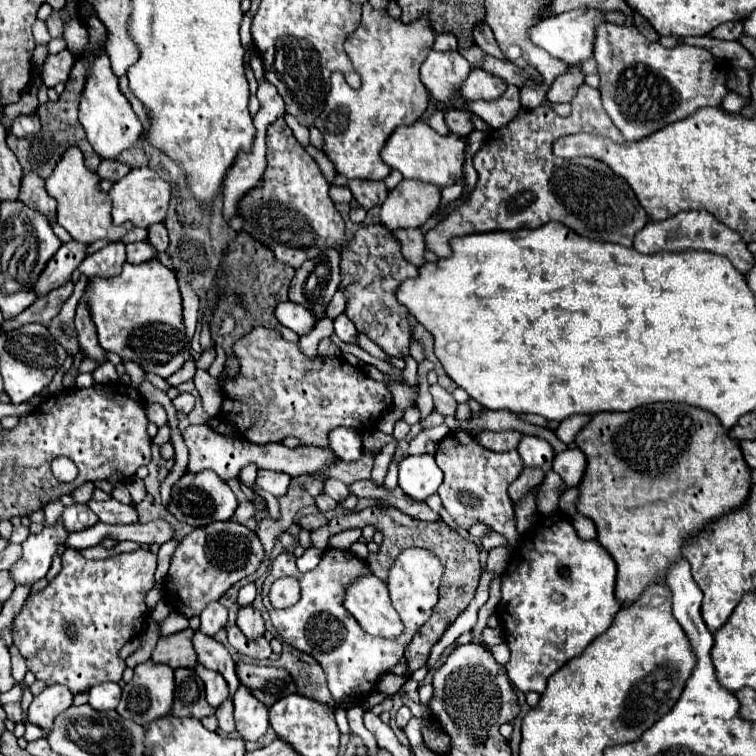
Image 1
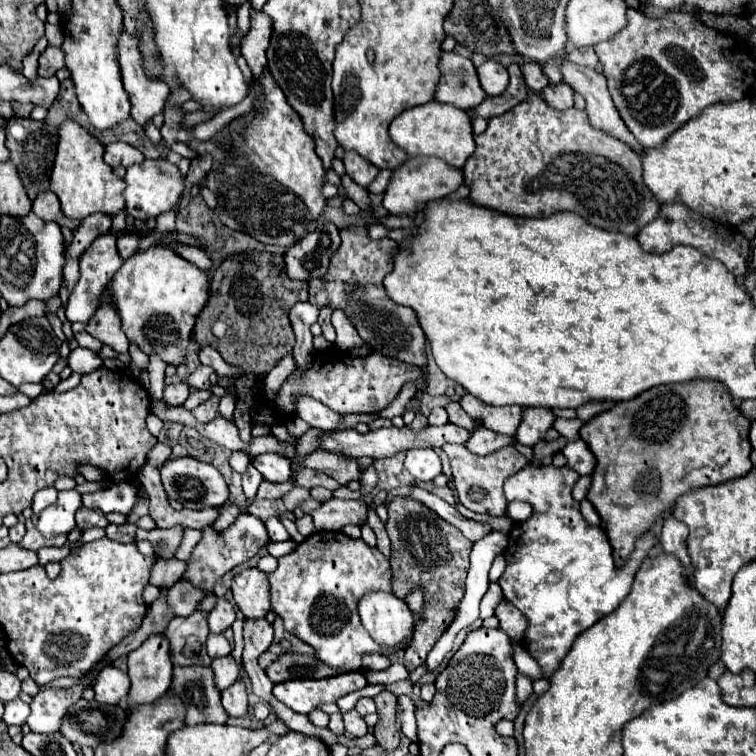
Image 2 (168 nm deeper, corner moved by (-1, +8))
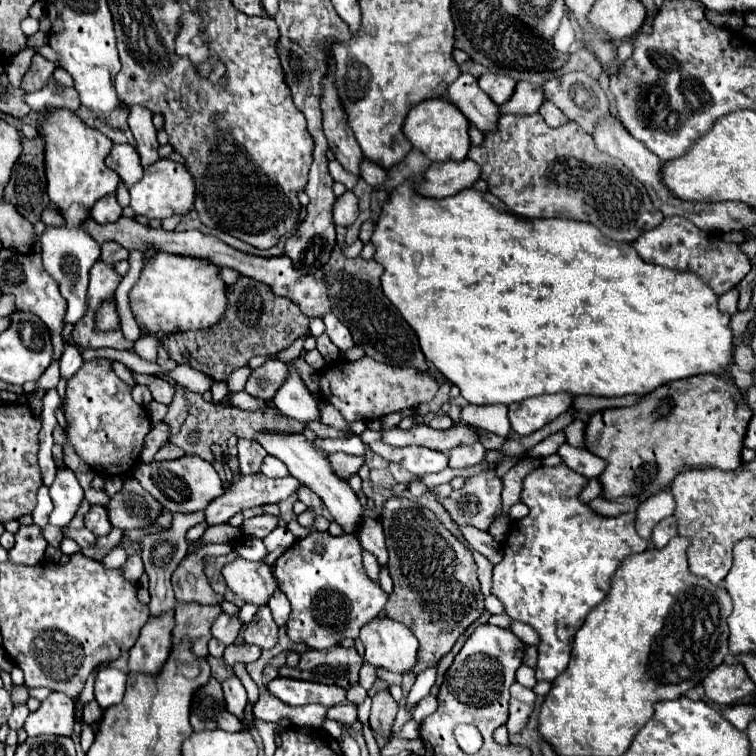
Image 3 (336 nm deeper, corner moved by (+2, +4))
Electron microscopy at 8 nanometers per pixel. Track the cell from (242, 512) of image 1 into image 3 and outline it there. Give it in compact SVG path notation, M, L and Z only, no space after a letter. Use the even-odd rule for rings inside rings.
M238 438L238 460L240 460L242 474L260 472L260 464L262 464L264 456L266 456L266 450L258 442Z

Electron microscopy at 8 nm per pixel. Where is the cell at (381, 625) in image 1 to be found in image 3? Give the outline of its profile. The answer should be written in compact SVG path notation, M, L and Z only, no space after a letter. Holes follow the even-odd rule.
M376 616L360 630L360 640L366 648L364 658L376 666L398 674L412 670L416 662L418 640L408 626L384 616Z

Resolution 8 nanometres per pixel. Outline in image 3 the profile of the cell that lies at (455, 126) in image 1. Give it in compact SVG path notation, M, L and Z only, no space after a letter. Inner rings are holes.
M518 82L510 100L504 102L504 106L500 106L500 114L520 114L520 116L534 114L538 112L542 102L544 92L540 90L540 86L530 82Z

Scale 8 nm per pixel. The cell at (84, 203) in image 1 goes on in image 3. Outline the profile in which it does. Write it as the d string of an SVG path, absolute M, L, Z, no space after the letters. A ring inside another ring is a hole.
M64 108L52 110L38 132L46 140L46 190L60 210L68 210L72 204L92 208L100 198L116 192L120 176L104 164L104 158L112 148L112 142L104 134L88 128L74 112Z

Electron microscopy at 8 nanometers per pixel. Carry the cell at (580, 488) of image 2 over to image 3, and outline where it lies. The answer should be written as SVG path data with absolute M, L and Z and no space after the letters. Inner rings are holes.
M590 478L590 480L586 482L586 486L582 488L582 492L580 492L580 496L584 498L584 502L594 500L598 494L600 494L600 480L598 480L598 478Z

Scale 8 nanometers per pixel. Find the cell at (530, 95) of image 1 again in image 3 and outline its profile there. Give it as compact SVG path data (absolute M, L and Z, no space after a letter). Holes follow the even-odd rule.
M564 16L562 24L560 24L560 30L554 36L554 40L552 40L552 46L558 52L568 52L568 48L570 48L572 42L574 42L574 30L572 30L572 24L568 22L568 16Z

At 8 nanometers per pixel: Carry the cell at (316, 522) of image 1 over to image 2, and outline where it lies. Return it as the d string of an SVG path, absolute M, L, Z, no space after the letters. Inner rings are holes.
M331 498L321 504L313 514L317 530L341 530L347 524L367 524L367 504L361 500L339 500Z

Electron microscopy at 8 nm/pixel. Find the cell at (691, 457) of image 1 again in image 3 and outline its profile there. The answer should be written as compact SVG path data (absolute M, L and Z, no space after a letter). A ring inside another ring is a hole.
M700 374L676 380L656 388L630 408L608 408L592 414L586 426L586 450L606 460L606 470L600 474L602 498L616 500L622 496L638 498L640 502L666 490L672 480L688 468L718 468L736 470L742 464L742 440L752 418L740 390L726 376Z

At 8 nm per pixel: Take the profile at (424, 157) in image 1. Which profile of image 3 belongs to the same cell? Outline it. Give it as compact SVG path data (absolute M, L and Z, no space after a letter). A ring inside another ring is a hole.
M436 98L436 100L424 100L420 104L416 104L406 120L404 120L404 136L408 138L408 142L420 150L424 156L428 156L430 160L464 160L470 148L470 136L468 136L468 120L464 118L464 114L450 102Z

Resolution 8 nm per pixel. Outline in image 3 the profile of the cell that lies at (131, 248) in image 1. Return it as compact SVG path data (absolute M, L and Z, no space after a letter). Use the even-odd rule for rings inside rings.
M108 242L108 244L102 244L102 256L100 258L106 260L108 264L116 264L116 262L128 258L128 250L124 250L120 244Z

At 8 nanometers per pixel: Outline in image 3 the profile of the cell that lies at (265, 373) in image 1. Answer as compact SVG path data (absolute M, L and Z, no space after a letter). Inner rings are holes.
M364 356L356 362L340 360L334 366L326 366L320 372L320 394L324 402L330 402L346 422L356 420L374 420L386 414L414 408L424 402L430 402L438 392L438 382L430 378L426 372L418 372L414 368L396 368L390 364L382 364Z

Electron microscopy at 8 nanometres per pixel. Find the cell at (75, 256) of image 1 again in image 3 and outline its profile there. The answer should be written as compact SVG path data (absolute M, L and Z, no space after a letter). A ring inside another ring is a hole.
M116 194L102 198L100 202L96 202L96 206L92 206L90 210L90 218L96 220L98 224L108 224L108 222L116 222L122 216L122 208L116 202Z

